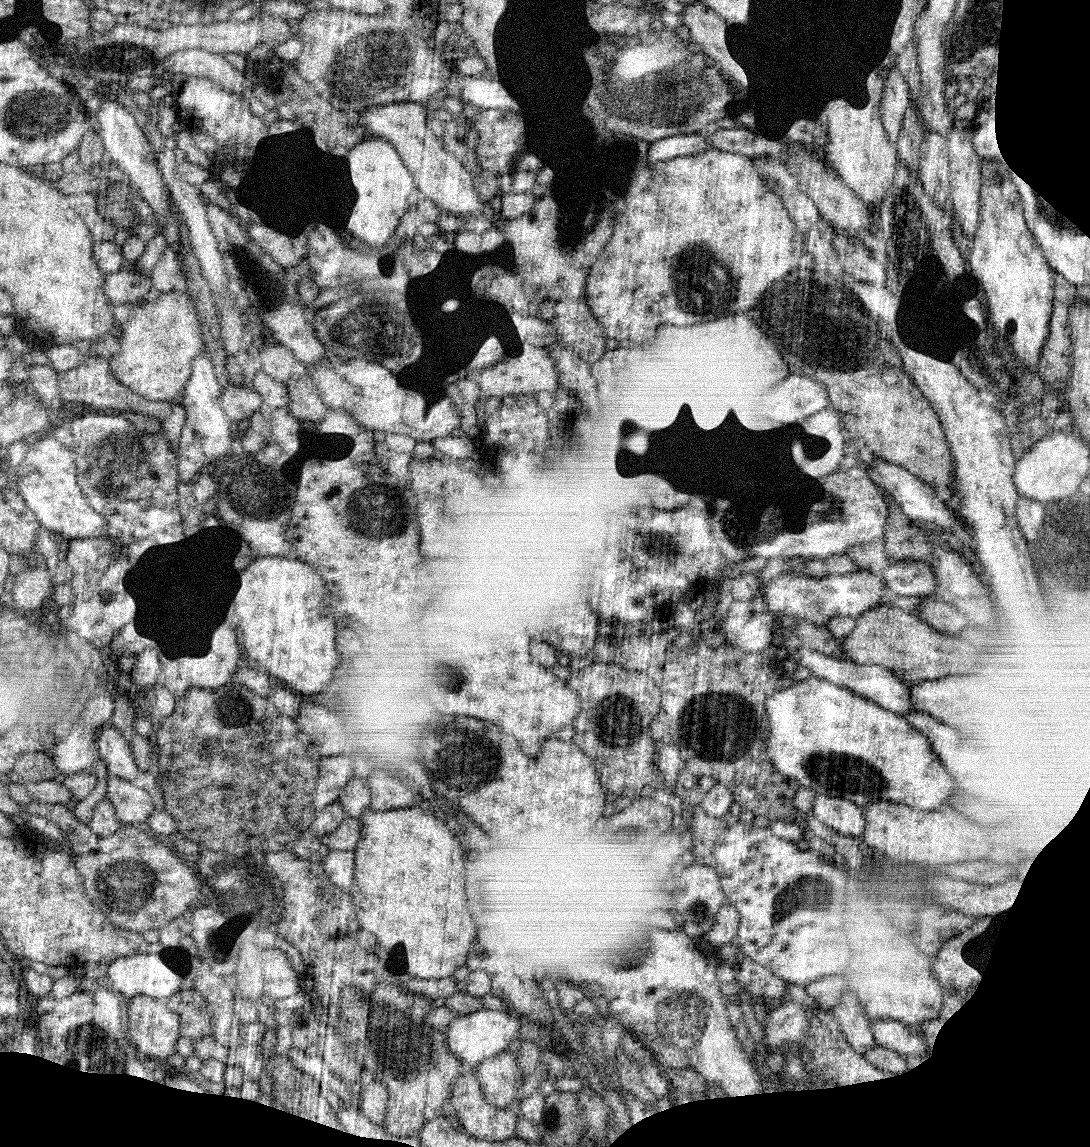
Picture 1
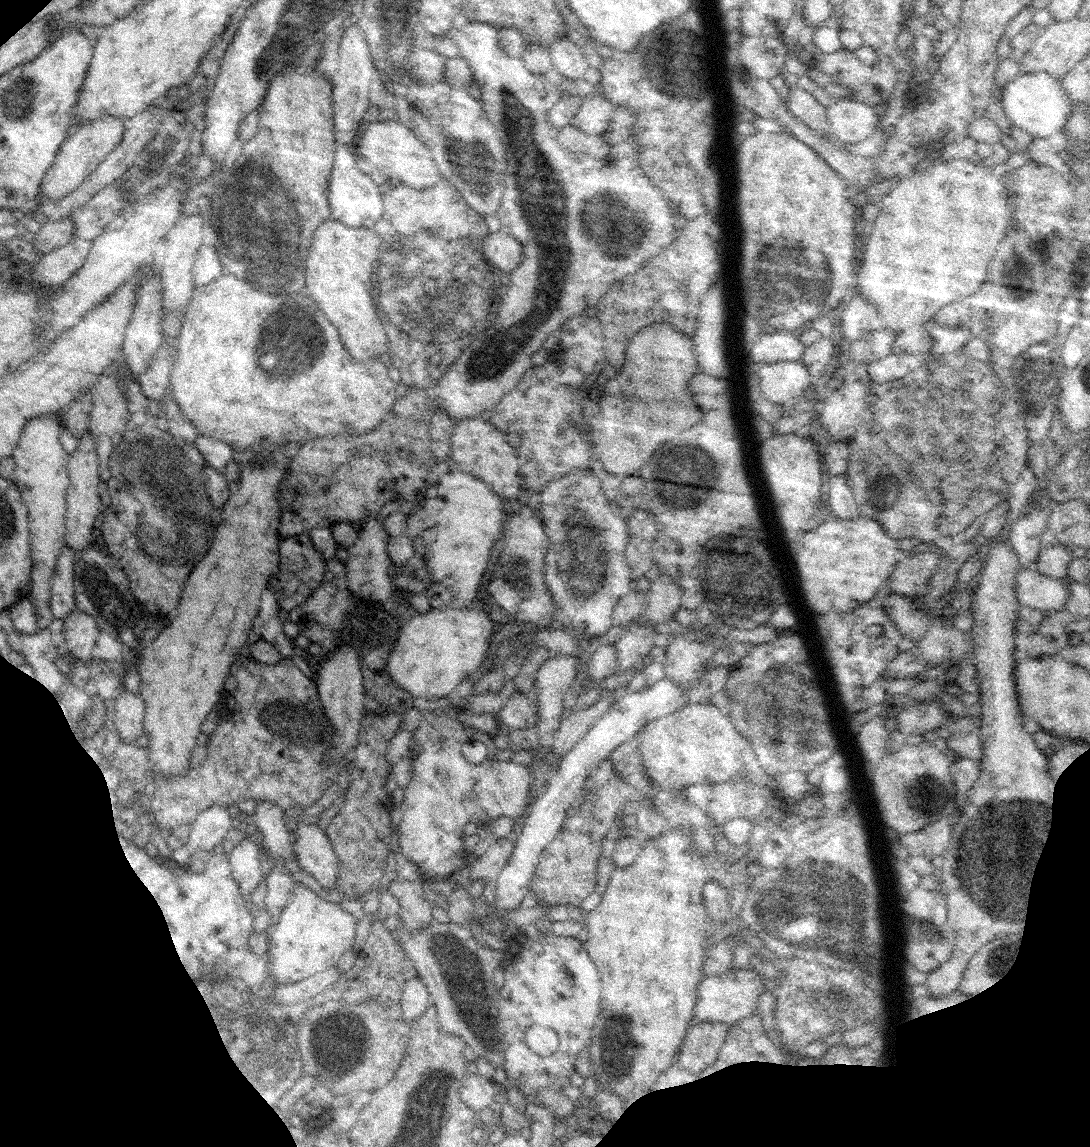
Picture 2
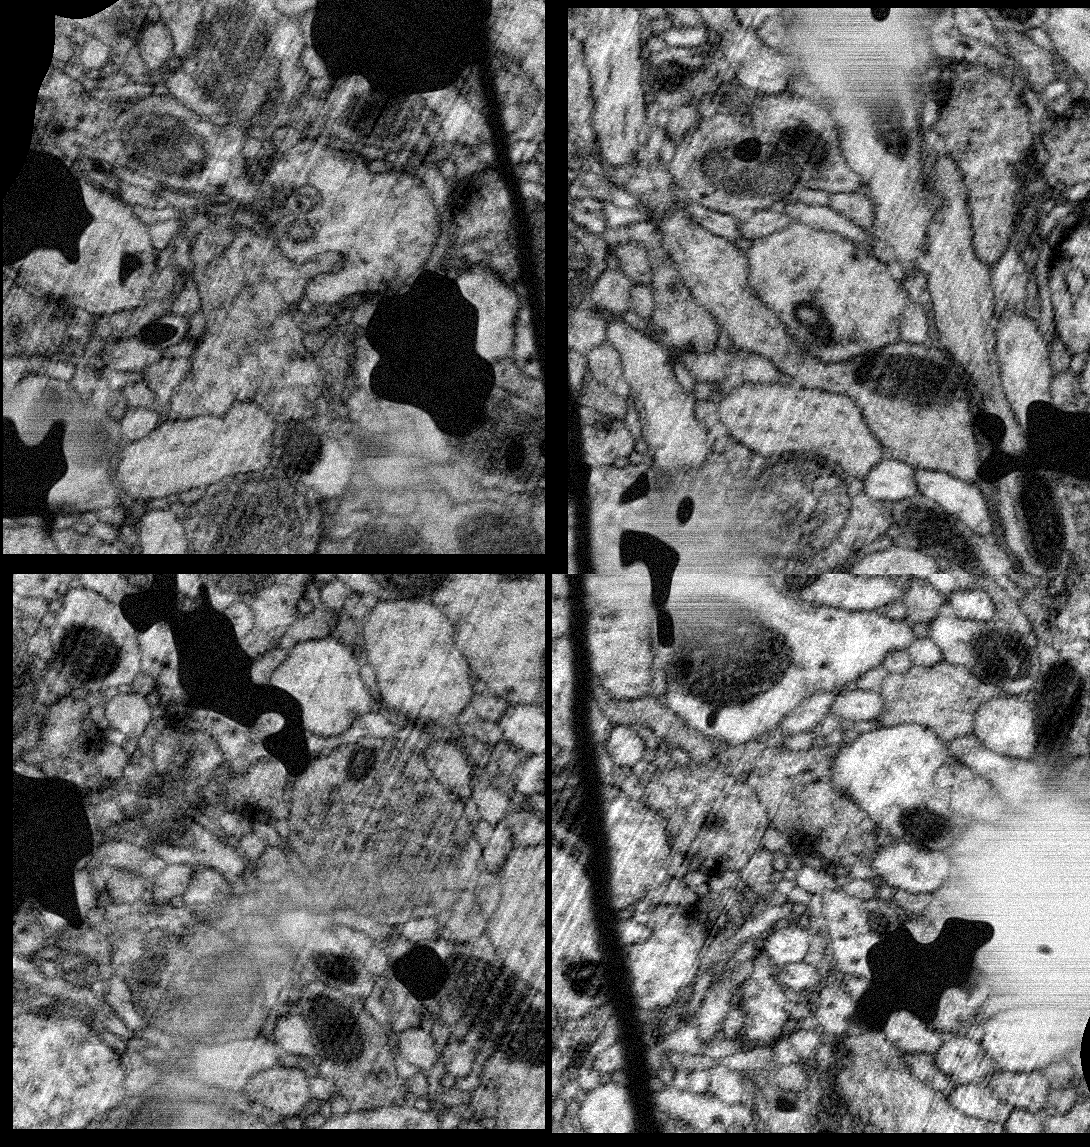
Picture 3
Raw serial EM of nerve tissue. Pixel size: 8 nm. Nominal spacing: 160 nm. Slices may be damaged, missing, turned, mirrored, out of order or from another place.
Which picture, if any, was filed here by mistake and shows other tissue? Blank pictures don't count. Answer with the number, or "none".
none

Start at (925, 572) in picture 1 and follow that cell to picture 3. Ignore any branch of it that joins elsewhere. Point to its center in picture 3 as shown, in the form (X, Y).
(972, 604)

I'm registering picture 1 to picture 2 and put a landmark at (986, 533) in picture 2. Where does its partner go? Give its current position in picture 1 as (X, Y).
(135, 759)

